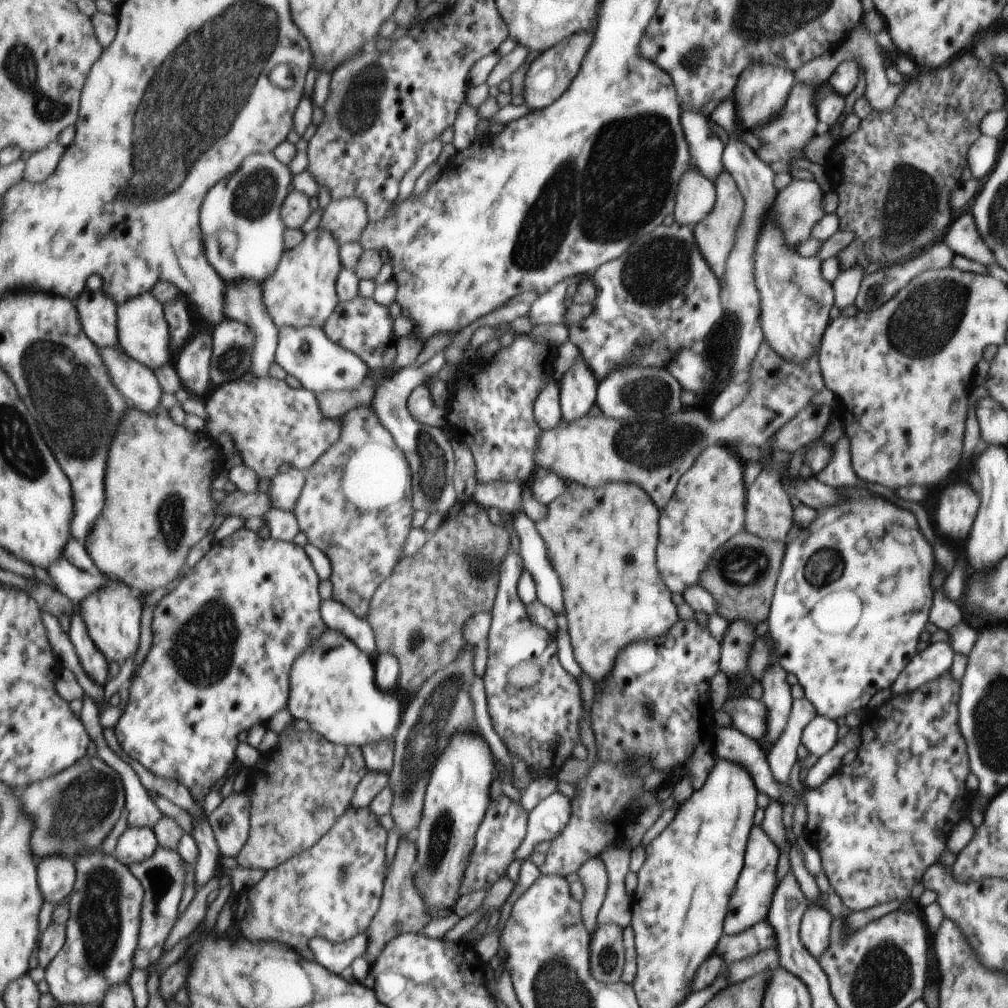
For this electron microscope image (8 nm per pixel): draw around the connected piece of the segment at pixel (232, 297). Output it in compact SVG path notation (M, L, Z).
M225 282L225 314L230 319L235 319L251 326L255 336L257 336L257 342L255 343L255 356L253 356L253 366L250 371L255 374L256 378L269 378L271 376L271 366L276 363L276 352L279 348L279 324L276 324L276 318L267 309L264 300L264 290L261 290L255 282Z

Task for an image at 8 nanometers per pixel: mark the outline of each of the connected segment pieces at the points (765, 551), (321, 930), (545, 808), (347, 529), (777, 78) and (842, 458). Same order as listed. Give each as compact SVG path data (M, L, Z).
M744 530L737 532L723 542L707 562L699 578L699 586L715 600L715 612L731 620L747 620L749 624L759 624L768 618L769 606L775 582L785 552L784 542L761 540Z
M350 806L333 830L319 843L308 851L301 852L301 856L293 856L293 860L289 860L287 864L267 871L256 885L244 886L237 896L234 924L243 930L243 936L247 940L275 940L309 956L313 956L309 952L311 938L323 936L333 944L341 944L360 933L365 933L369 920L375 918L375 910L379 910L377 904L380 904L381 882L384 882L385 876L383 846L387 839L386 833L387 831L377 824L377 818L369 810L369 806Z
M555 791L539 801L527 816L527 834L517 860L523 859L533 851L539 842L550 842L557 838L571 816L571 804L566 796Z
M357 406L357 408L351 408L347 415L343 416L342 429L340 440L329 448L325 455L321 456L319 460L310 468L307 472L307 484L303 488L303 494L301 498L297 500L295 504L295 514L297 515L300 530L302 534L305 534L308 539L308 543L313 546L317 546L325 552L332 562L333 572L330 578L334 586L334 599L340 602L341 607L345 606L361 620L366 620L367 618L367 604L369 604L369 598L377 591L380 584L389 578L391 575L391 568L393 564L397 562L399 558L399 552L401 552L401 544L409 532L409 520L411 520L411 514L413 514L412 506L409 506L409 467L407 458L404 454L400 452L398 446L392 440L392 434L380 424L372 411L370 406Z
M749 64L748 68L739 76L739 82L732 92L733 104L737 110L737 120L741 128L745 126L746 132L753 132L751 126L759 128L761 124L769 124L775 116L781 116L784 111L788 92L792 90L792 84L796 82L792 69L779 68L779 66L767 66L767 64Z
M844 435L835 442L835 452L831 462L815 476L819 482L833 488L869 488L869 492L882 492L879 485L867 484L855 476L849 464L850 444L847 444L847 437Z

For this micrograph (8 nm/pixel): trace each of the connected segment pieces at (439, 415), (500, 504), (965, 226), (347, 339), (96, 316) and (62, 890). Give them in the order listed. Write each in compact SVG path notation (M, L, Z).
M422 384L411 391L407 398L406 407L409 415L420 424L439 429L447 425L445 408L433 404L429 391Z
M515 481L481 484L475 482L472 500L478 507L485 510L496 506L499 511L512 517L521 508L521 484Z
M961 214L949 227L945 235L945 244L955 253L963 258L974 260L979 264L993 264L992 249L985 244L976 228L972 214Z
M355 295L349 302L340 302L335 312L328 318L324 329L337 344L356 353L369 370L389 368L397 356L397 328L393 328L393 312L389 307L377 304L372 297Z
M87 292L77 302L81 322L89 338L99 346L120 346L118 337L118 304L103 292Z
M67 854L43 856L40 860L41 892L51 904L63 902L75 890L76 862Z

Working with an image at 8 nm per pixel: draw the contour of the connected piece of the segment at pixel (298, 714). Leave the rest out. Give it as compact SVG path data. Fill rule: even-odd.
M328 628L324 635L313 644L296 662L292 670L292 691L289 692L288 709L294 718L308 722L313 730L338 745L353 745L392 740L400 726L401 704L391 693L382 690L375 681L375 661L341 630Z

